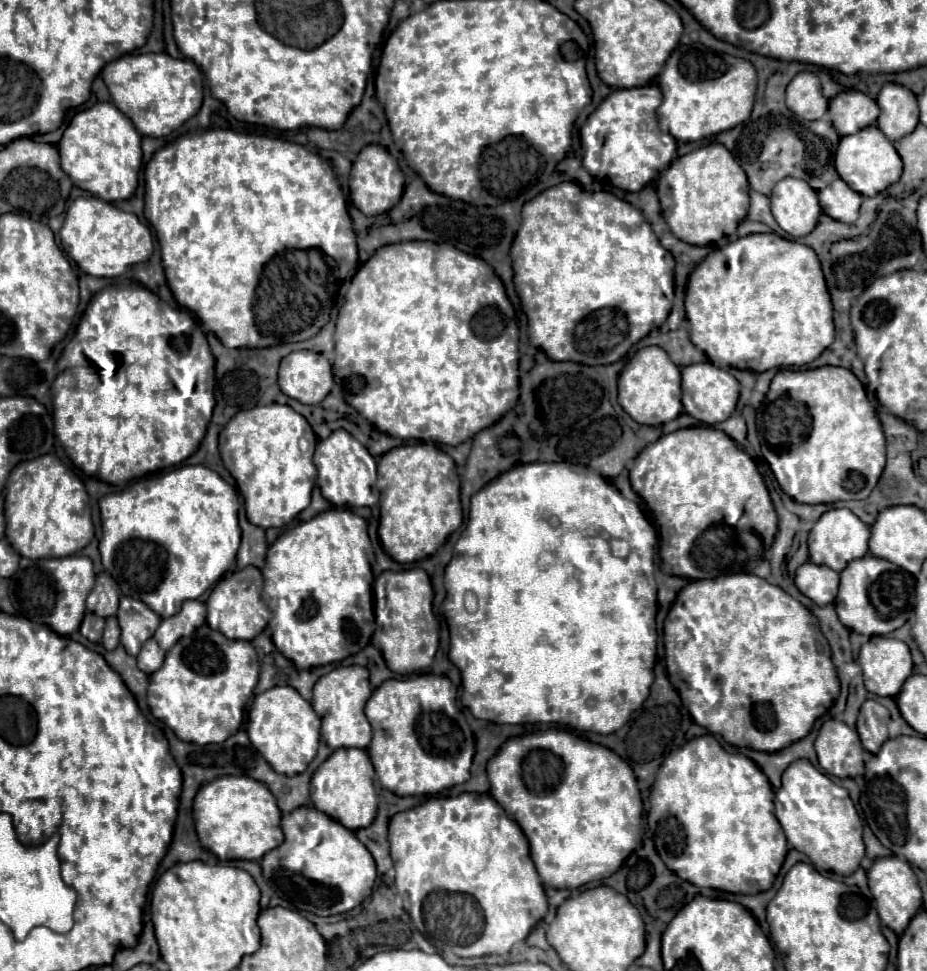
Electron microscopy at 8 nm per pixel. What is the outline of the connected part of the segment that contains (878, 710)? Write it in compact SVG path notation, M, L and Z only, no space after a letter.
M865 701L861 705L857 719L857 733L867 751L877 753L881 745L889 739L887 723L889 723L889 711L883 705L879 705L877 701Z

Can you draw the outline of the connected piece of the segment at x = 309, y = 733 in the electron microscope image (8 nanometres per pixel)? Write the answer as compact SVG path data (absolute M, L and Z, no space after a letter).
M273 687L255 697L249 721L247 735L255 749L265 757L265 761L283 775L297 775L307 769L311 759L317 755L319 747L319 729L321 719L315 715L309 701L305 701L293 687Z

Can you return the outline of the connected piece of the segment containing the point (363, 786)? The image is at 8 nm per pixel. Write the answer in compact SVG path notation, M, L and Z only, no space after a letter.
M337 749L317 767L311 777L311 801L319 811L327 813L331 819L339 821L351 831L369 827L377 813L377 791L373 777L375 771L365 749Z

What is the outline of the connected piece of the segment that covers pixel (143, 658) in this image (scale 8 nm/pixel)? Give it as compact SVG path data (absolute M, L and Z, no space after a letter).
M147 639L147 641L143 643L139 655L137 655L137 667L139 667L143 673L151 675L155 669L159 669L159 665L163 663L163 657L165 657L165 651L159 649L157 641L155 641L155 639Z

